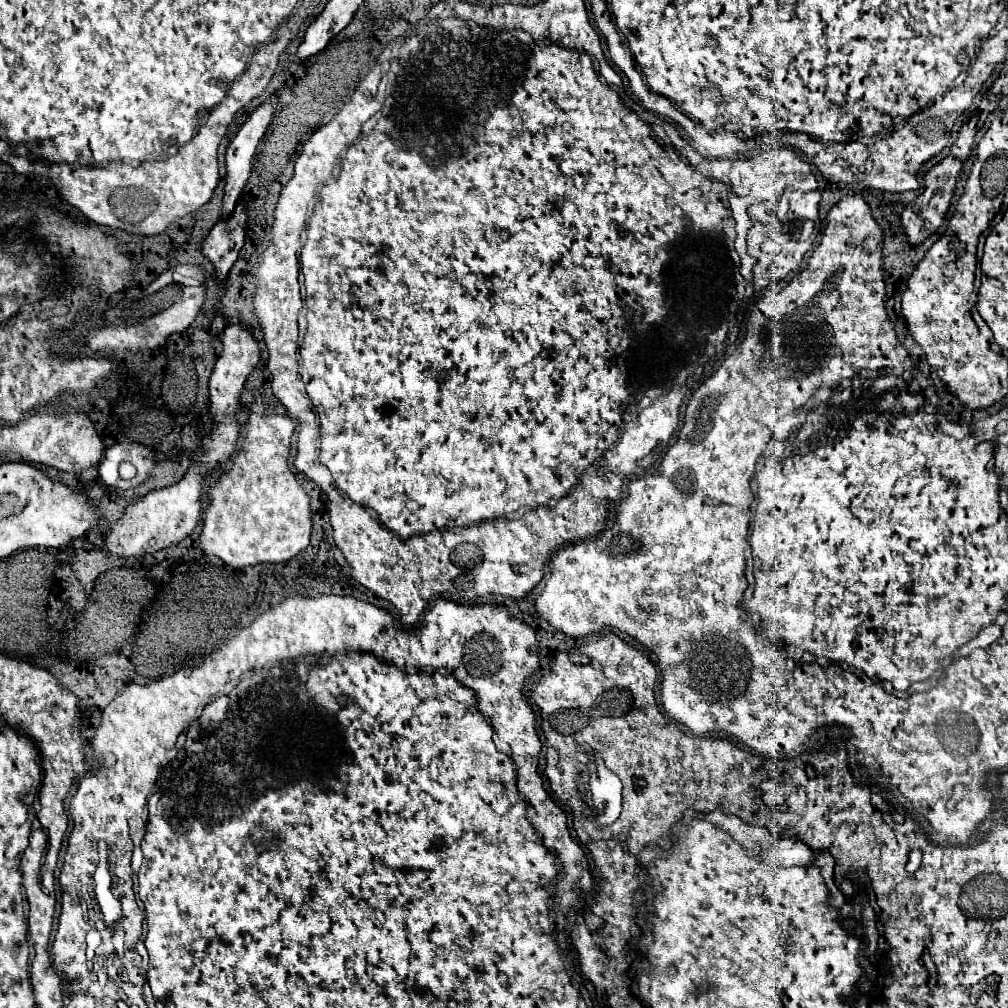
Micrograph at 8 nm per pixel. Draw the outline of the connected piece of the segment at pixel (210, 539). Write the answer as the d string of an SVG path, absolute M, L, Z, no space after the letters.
M252 414L244 424L244 444L236 452L232 468L222 472L208 488L208 508L204 510L202 532L198 536L200 550L210 556L218 556L234 570L256 564L278 564L288 562L300 550L308 548L312 536L312 508L310 496L298 484L296 476L288 468L290 438L296 428L296 422L290 416L260 416Z

